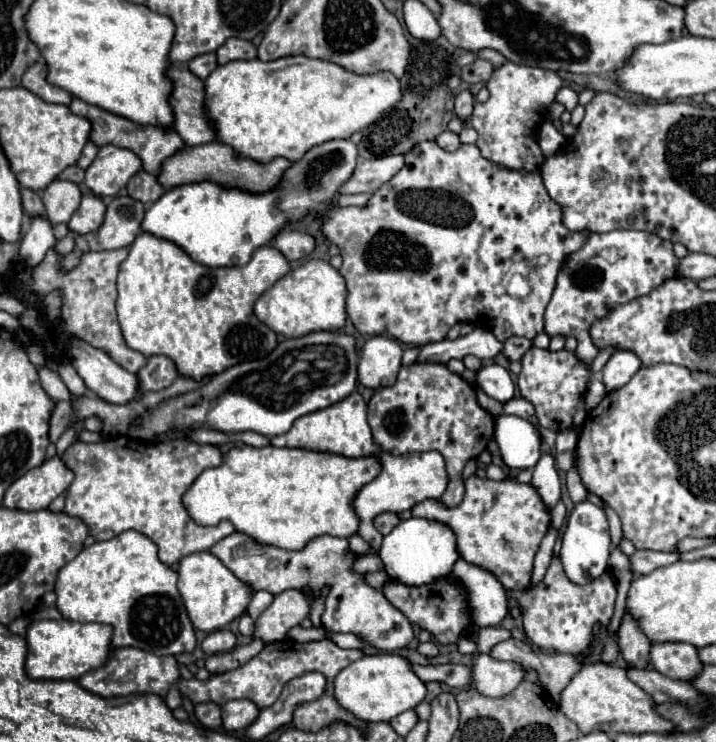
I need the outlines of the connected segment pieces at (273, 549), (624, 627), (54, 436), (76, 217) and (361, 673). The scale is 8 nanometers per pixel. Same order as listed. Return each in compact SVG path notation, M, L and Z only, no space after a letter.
M230 534L228 538L220 540L212 550L216 558L246 586L254 592L266 590L270 594L280 594L284 590L310 590L312 596L320 596L322 588L328 586L328 596L324 600L322 612L322 626L328 632L352 632L360 640L368 642L370 646L394 652L406 648L414 638L412 624L408 618L394 608L380 590L366 584L362 574L352 570L358 554L354 554L348 546L348 538L336 536L320 536L314 538L304 550L282 550L278 546L264 546L254 542L244 534Z
M630 616L622 618L618 630L618 642L622 650L622 658L626 660L628 668L646 668L650 662L650 642L644 632L638 628L636 620Z
M56 402L54 404L52 414L50 414L50 430L48 430L50 442L56 442L60 438L60 434L68 428L70 414L72 414L70 402Z
M86 194L86 196L82 196L78 210L72 214L68 228L74 234L94 232L94 230L98 230L98 226L102 226L104 214L106 214L106 204L102 202L102 198L94 196L94 194Z
M398 654L362 656L334 678L336 702L364 722L388 722L394 716L416 708L424 700L424 696L424 682L410 670L408 660Z

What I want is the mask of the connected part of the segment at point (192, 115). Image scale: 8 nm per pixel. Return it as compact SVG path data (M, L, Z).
M170 64L166 76L172 82L170 106L174 112L172 128L188 146L200 146L214 142L216 134L204 116L204 84L200 78L190 74L186 66Z

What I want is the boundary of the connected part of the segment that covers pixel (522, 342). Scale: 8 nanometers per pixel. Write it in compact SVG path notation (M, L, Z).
M508 338L502 346L502 354L508 360L520 360L522 354L532 346L532 342L528 338Z

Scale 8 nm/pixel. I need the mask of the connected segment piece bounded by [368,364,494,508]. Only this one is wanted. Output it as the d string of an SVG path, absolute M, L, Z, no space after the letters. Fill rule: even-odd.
M444 364L402 366L394 386L374 390L368 402L368 424L374 442L390 454L436 450L444 456L448 488L438 502L446 508L458 506L464 498L464 464L486 450L494 438L494 416L480 408L474 388Z

